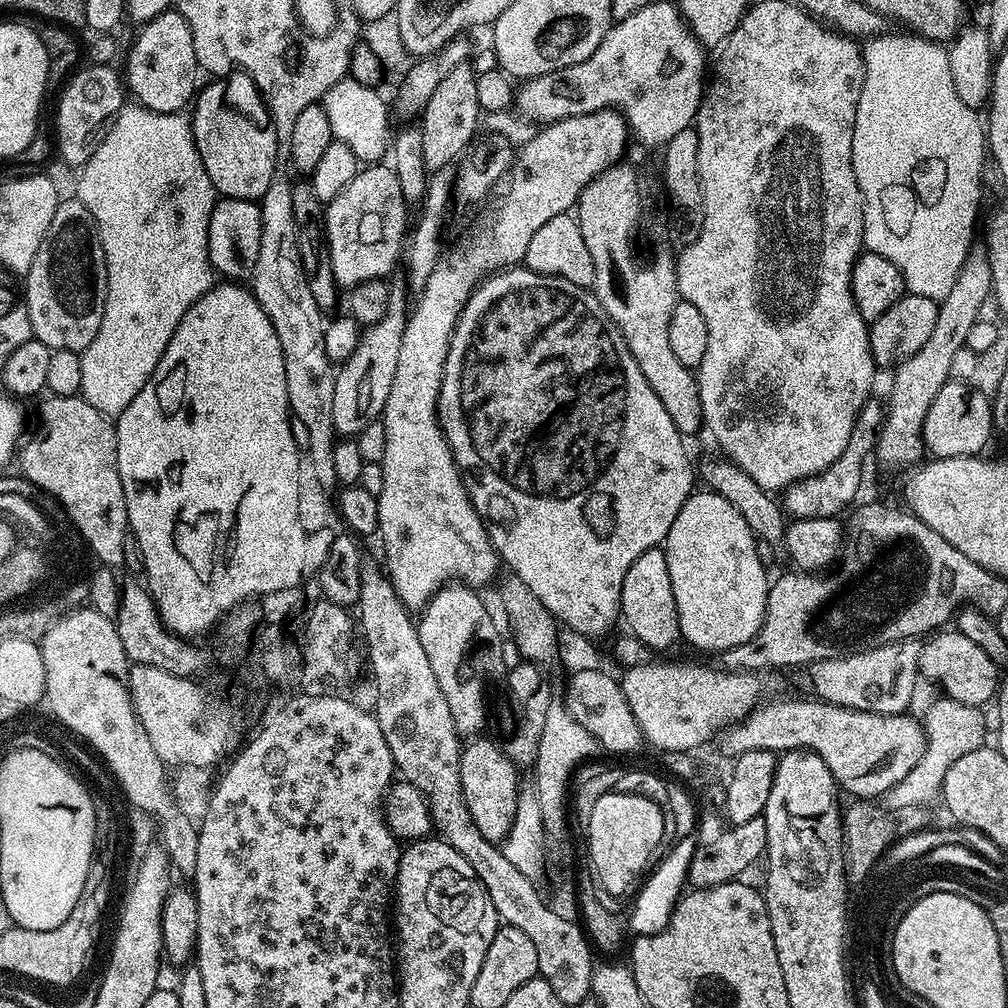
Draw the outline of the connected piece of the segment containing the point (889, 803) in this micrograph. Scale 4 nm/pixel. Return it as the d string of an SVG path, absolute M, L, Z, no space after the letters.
M939 698L922 718L924 725L923 757L918 760L914 770L903 778L902 782L895 784L882 797L884 809L893 814L908 808L926 806L939 801L943 791L946 770L962 755L970 753L985 745L986 718L983 711L976 707L966 707L965 704L954 702L947 698Z

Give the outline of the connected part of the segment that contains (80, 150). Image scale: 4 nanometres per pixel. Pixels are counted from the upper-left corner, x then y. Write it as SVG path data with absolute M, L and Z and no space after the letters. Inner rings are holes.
M89 63L87 67L81 67L67 81L69 84L65 86L64 93L56 104L54 148L66 163L76 164L75 166L83 166L92 157L94 150L98 150L102 138L106 138L110 130L112 119L124 109L126 103L125 81L121 73L119 76L115 72L112 64Z

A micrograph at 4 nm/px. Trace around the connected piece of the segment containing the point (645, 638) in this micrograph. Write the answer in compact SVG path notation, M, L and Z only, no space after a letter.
M663 547L638 554L630 570L626 570L626 578L622 582L620 614L623 623L628 623L627 631L649 650L668 648L675 640L681 639L678 606L674 602L674 586L670 586L670 566L666 566Z

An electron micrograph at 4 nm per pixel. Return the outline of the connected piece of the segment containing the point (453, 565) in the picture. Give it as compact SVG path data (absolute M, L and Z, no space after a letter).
M603 108L594 114L578 114L574 118L562 118L552 124L543 125L536 131L534 138L530 138L530 142L523 144L515 153L510 179L507 181L508 189L500 197L495 197L496 213L486 217L481 224L474 225L468 236L462 237L449 252L447 249L440 256L424 288L415 297L414 307L405 322L405 332L402 334L394 382L382 413L382 423L386 430L386 454L382 461L386 486L382 486L382 494L376 497L378 537L380 536L384 543L382 564L398 598L409 610L422 610L428 605L432 595L449 582L481 586L480 584L490 583L495 578L496 571L502 568L502 561L488 536L488 529L484 527L484 521L468 500L468 492L454 462L454 454L436 416L448 340L452 337L460 311L464 309L464 304L481 280L491 276L493 272L519 265L526 254L526 246L530 246L530 238L538 234L538 229L546 226L550 218L571 213L584 187L607 168L621 163L623 156L620 155L623 154L628 140L630 141L628 121L615 108Z

